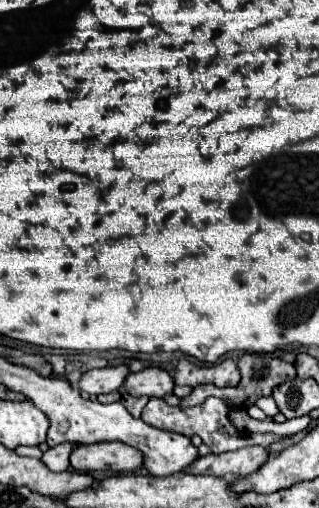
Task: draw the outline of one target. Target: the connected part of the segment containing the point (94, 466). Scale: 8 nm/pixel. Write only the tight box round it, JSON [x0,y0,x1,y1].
[69,442,143,472]

